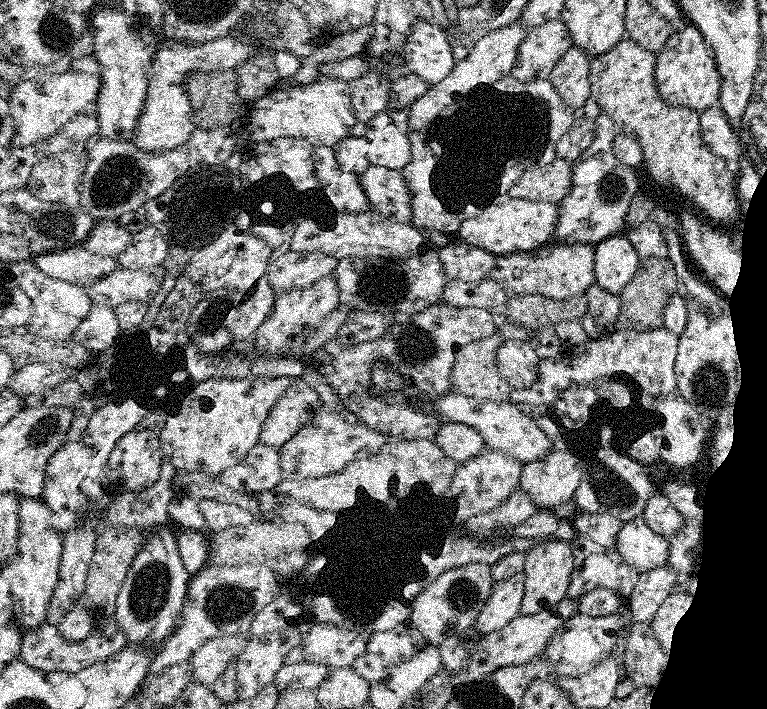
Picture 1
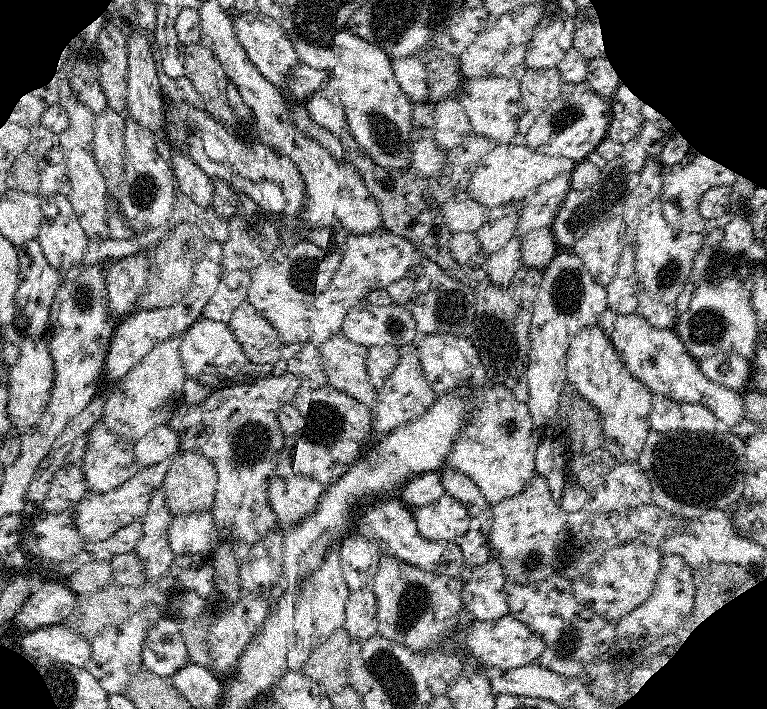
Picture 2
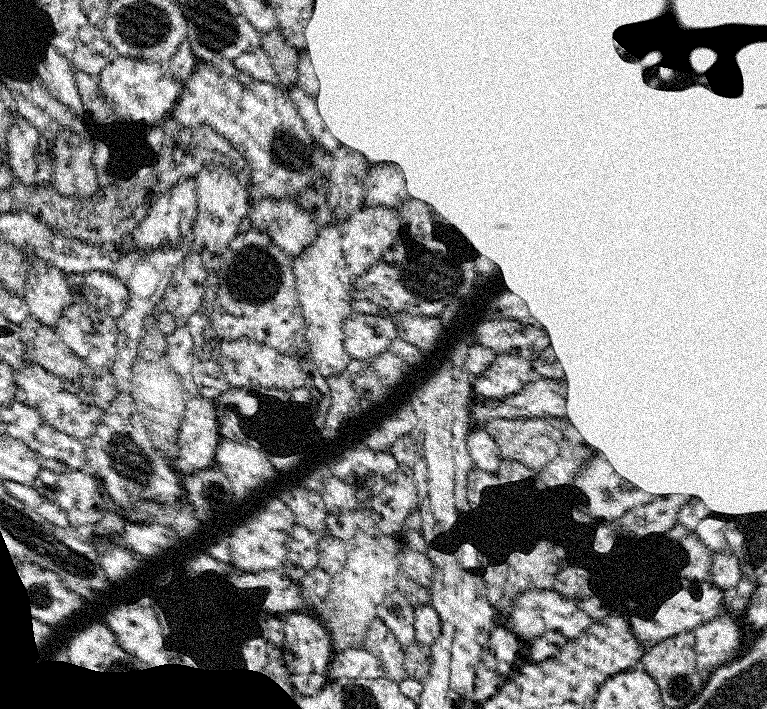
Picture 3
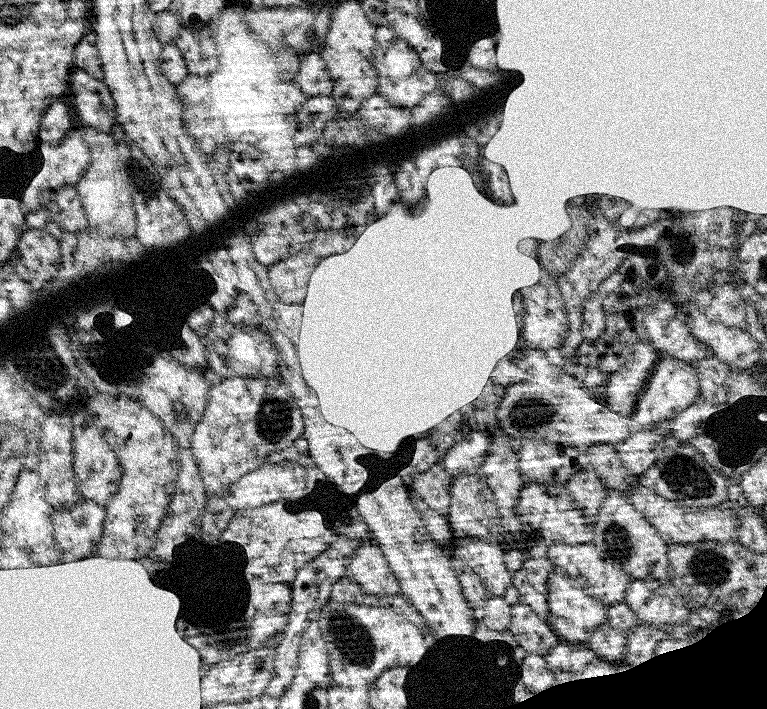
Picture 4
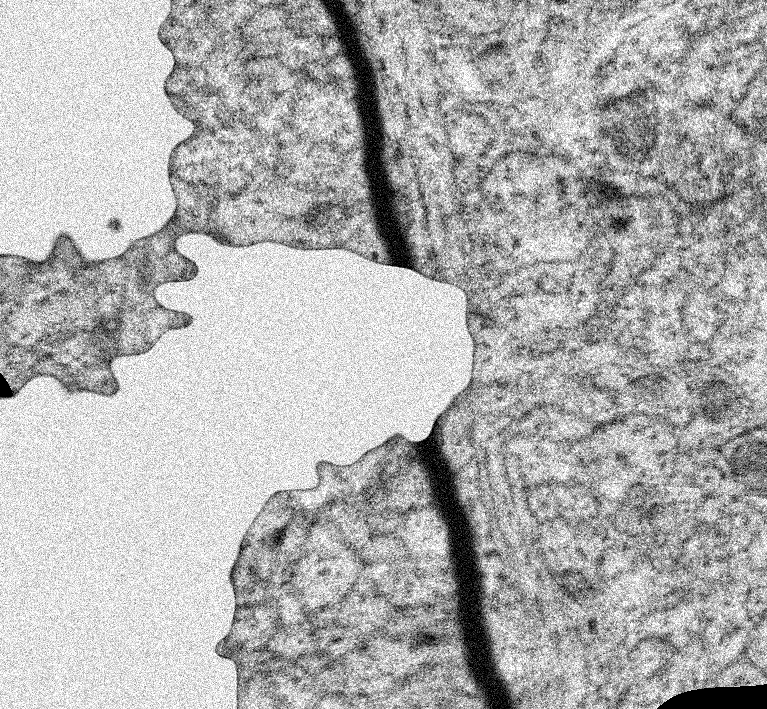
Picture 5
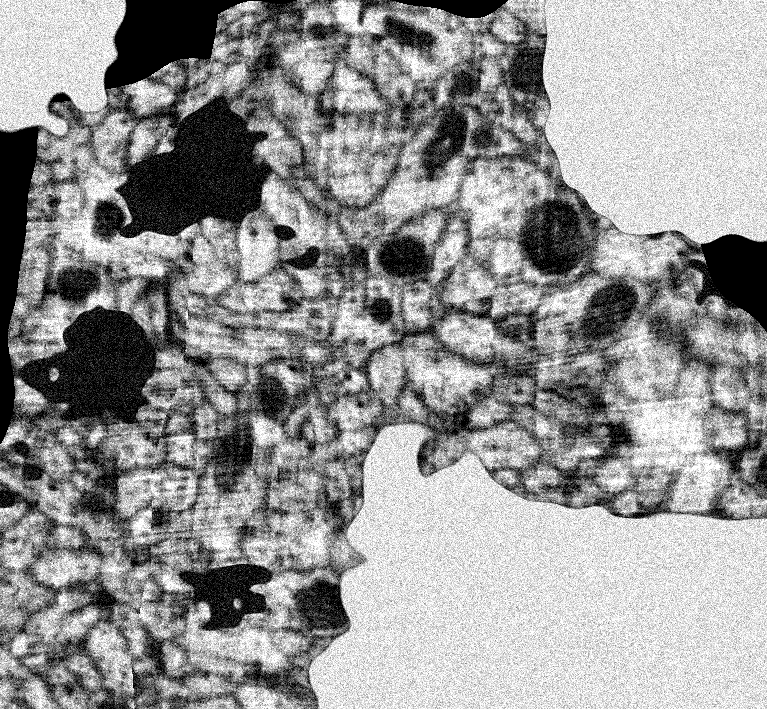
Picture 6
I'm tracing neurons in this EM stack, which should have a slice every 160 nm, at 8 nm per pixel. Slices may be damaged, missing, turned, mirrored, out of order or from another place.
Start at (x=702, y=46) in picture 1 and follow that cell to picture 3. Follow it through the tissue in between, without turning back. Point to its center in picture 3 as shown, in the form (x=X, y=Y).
(x=627, y=708)

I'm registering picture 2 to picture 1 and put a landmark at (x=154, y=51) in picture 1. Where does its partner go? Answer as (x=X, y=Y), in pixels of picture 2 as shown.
(x=648, y=400)

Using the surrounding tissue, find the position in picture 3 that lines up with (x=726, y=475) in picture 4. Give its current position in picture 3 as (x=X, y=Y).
(x=173, y=4)

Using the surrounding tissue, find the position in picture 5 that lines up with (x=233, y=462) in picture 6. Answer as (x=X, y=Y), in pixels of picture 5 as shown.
(x=348, y=221)

